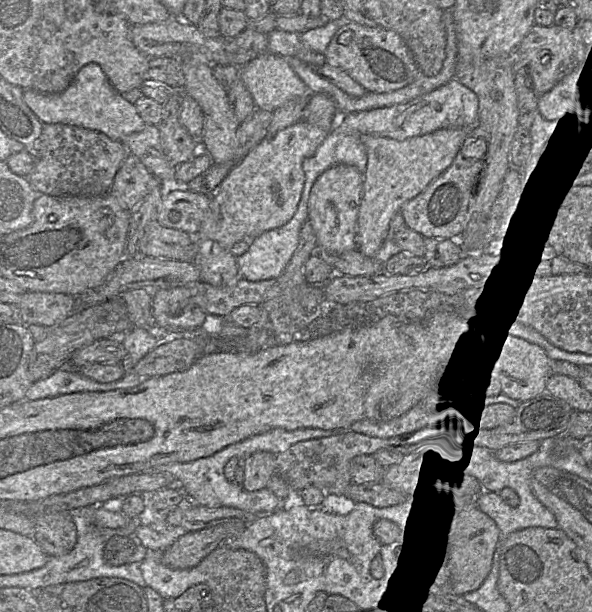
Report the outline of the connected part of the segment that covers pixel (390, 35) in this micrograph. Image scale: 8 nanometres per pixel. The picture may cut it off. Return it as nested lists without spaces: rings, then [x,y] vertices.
[[[349,21],[338,29],[324,53],[326,62],[344,69],[367,92],[384,93],[412,83],[421,71],[405,40],[395,31]]]

